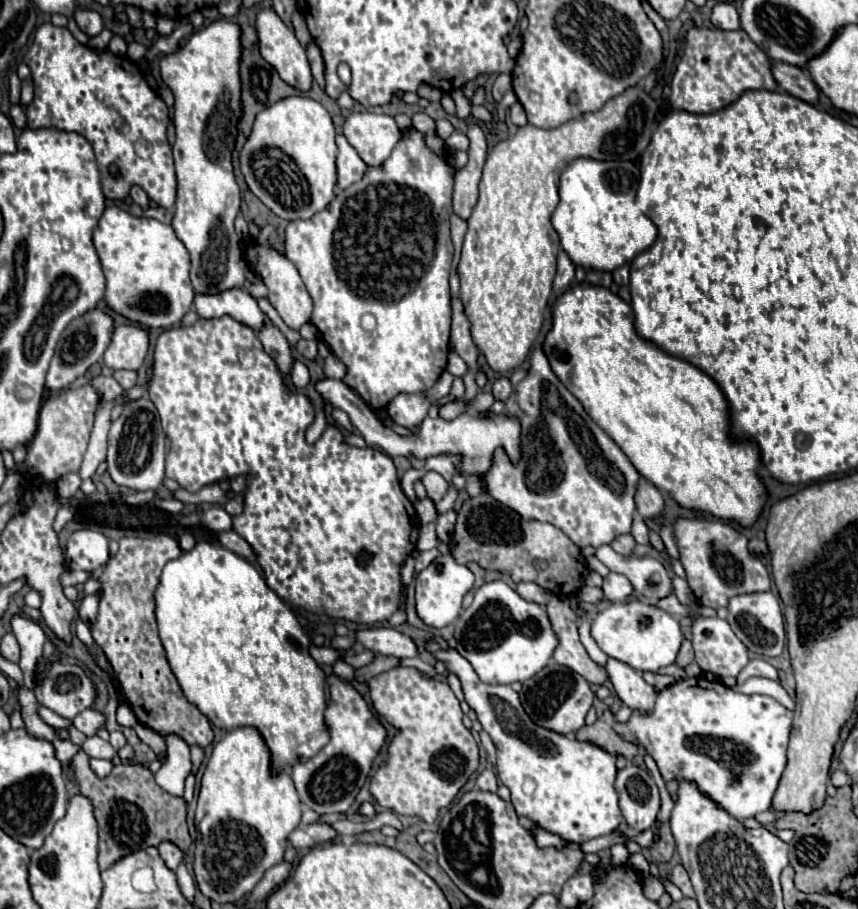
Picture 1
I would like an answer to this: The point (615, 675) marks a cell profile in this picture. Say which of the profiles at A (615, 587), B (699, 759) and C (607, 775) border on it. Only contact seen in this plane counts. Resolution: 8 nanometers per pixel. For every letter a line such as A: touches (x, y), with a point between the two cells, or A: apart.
A: apart
B: touches (652, 707)
C: apart

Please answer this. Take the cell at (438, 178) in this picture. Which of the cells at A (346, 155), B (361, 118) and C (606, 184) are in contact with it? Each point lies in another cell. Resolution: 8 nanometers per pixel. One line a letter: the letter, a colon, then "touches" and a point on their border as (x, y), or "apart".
A: touches (355, 182)
B: touches (390, 154)
C: apart

